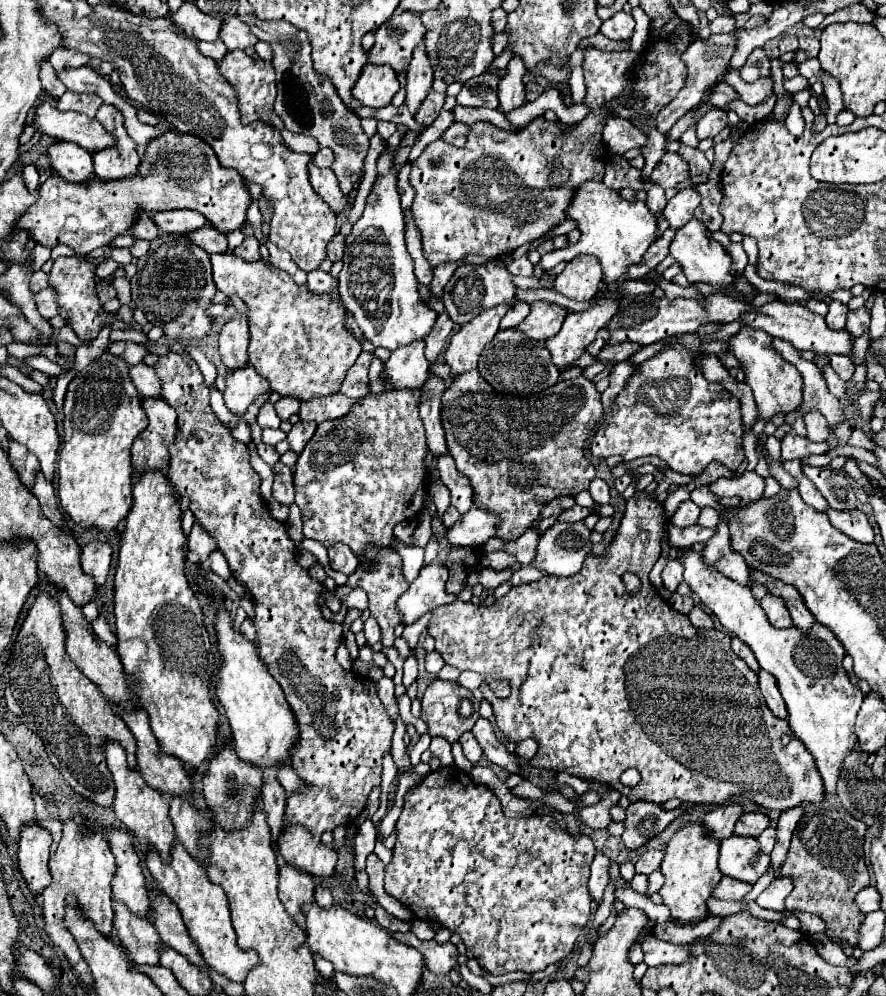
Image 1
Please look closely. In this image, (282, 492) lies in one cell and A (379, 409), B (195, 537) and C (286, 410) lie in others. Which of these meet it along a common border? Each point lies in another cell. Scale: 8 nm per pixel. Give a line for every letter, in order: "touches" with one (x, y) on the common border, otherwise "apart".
A: touches (293, 486)
B: apart
C: apart

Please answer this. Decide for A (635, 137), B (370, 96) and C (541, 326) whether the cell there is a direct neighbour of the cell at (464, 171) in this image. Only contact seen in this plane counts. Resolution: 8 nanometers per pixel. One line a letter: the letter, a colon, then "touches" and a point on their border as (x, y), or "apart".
A: touches (601, 133)
B: apart
C: apart

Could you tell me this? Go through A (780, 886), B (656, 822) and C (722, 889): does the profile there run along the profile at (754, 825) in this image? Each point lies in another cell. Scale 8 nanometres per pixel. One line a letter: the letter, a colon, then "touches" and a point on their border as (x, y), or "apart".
A: apart
B: apart
C: apart

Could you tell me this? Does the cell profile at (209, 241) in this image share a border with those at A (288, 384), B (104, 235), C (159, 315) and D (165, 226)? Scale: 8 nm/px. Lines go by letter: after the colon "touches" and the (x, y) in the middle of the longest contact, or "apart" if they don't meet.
A: touches (218, 253)
B: touches (217, 230)
C: touches (197, 245)
D: touches (196, 228)

